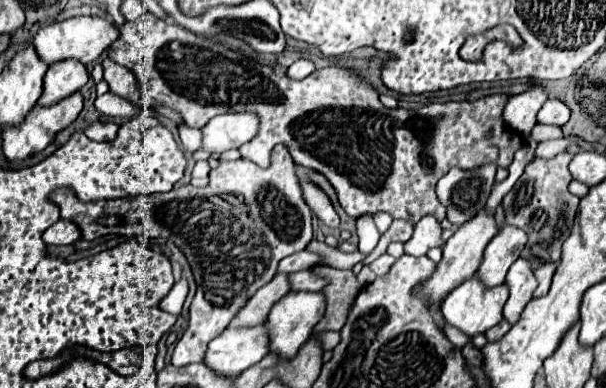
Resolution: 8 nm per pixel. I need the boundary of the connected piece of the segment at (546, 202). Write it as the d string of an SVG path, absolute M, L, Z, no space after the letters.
M560 153L552 159L534 159L526 165L522 177L516 181L516 185L510 189L510 193L504 197L504 211L506 221L510 225L516 225L526 231L528 243L522 249L522 257L526 257L532 265L532 269L538 269L544 263L560 261L562 243L570 235L572 221L578 209L578 197L568 191L568 183L572 181L568 163L572 159L572 153Z

